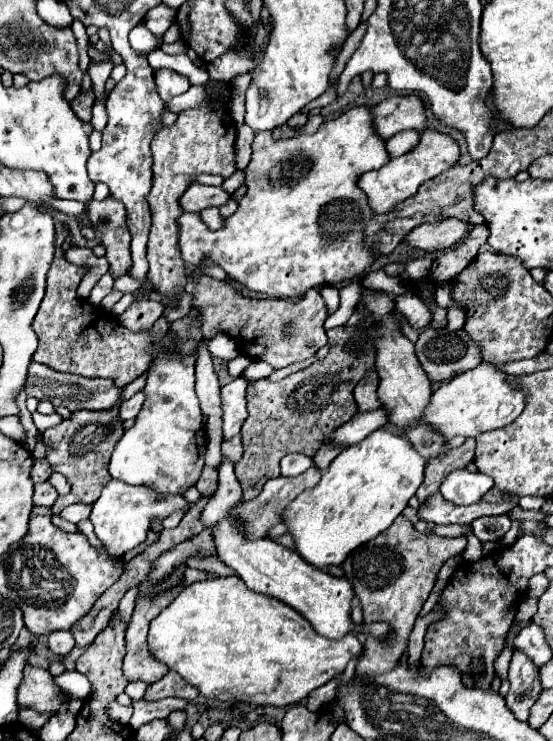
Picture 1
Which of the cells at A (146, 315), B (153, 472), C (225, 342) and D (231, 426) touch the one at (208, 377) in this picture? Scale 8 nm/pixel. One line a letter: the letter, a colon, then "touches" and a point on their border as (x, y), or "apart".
A: apart
B: touches (200, 407)
C: touches (207, 349)
D: touches (221, 414)

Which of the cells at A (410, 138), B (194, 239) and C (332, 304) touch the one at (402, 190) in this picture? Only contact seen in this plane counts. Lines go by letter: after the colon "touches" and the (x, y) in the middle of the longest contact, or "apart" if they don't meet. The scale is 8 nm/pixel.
A: touches (409, 150)
B: touches (363, 190)
C: apart

